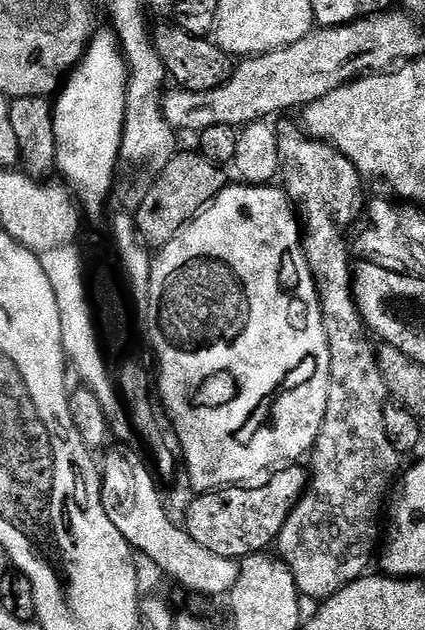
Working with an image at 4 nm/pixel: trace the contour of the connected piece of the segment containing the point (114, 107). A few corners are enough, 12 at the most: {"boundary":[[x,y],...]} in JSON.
{"boundary":[[97,31],[55,101],[55,169],[86,214],[122,160],[129,81]]}

